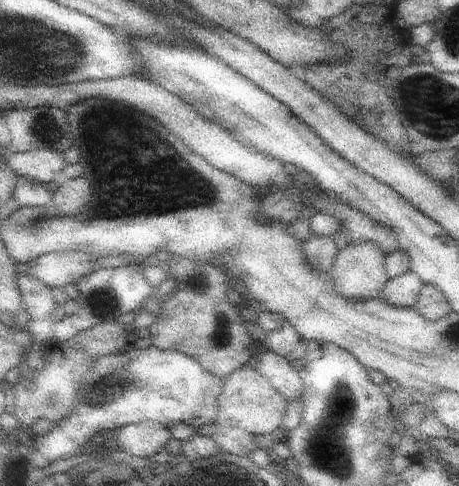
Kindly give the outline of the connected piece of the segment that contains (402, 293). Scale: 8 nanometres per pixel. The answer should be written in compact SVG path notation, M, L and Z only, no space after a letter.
M411 270L394 277L382 289L381 297L395 307L415 308L424 283Z

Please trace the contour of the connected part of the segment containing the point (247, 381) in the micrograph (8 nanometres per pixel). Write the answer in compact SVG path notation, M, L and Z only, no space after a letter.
M246 364L225 378L219 396L219 413L214 424L223 427L240 427L253 435L273 433L283 426L288 403L253 364Z

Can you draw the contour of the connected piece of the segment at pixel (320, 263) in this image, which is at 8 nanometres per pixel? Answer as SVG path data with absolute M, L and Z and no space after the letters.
M311 234L308 242L304 244L303 251L308 266L317 273L329 273L334 266L339 250L334 243L335 234L332 236L318 236Z

